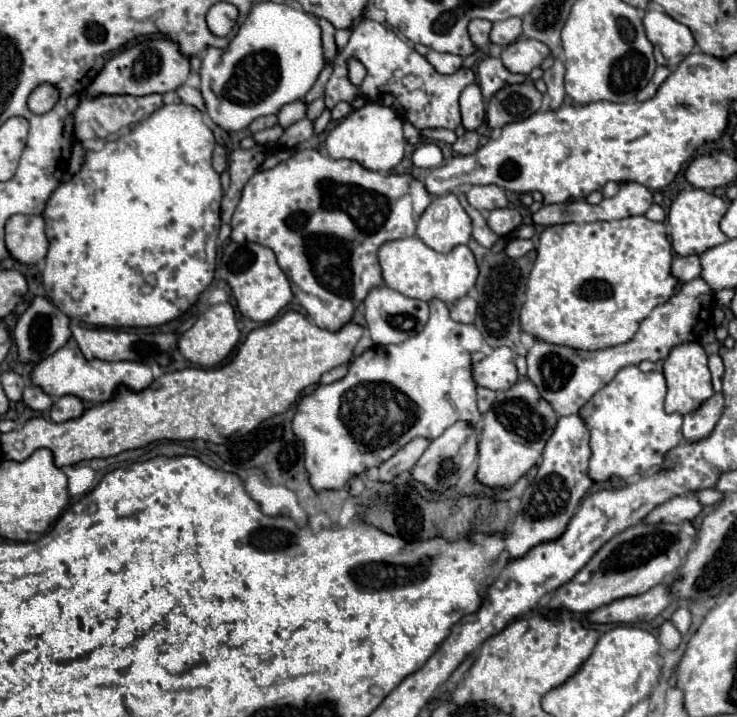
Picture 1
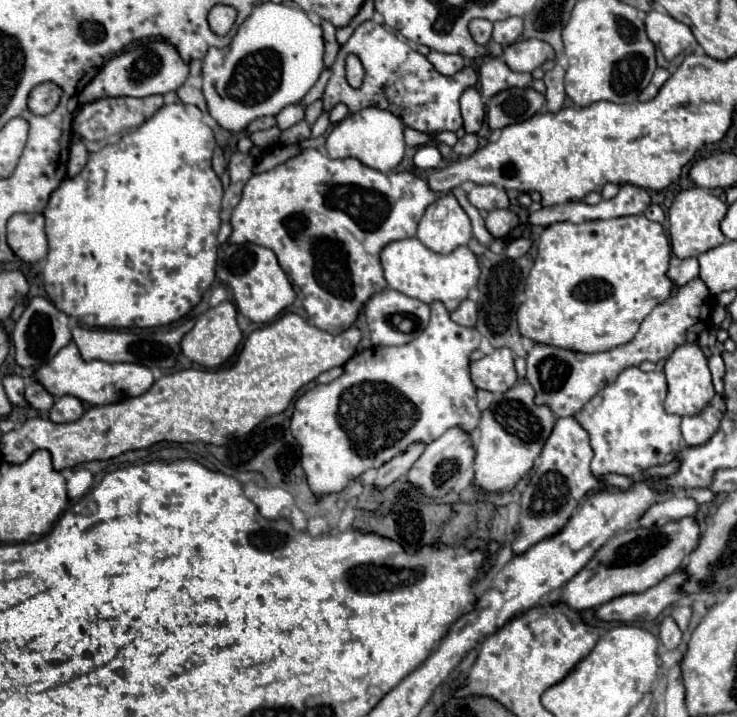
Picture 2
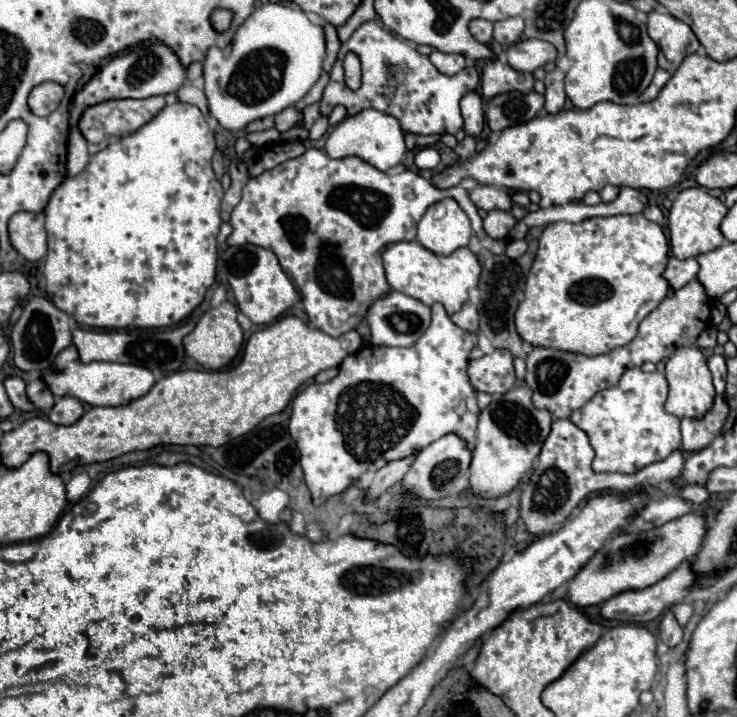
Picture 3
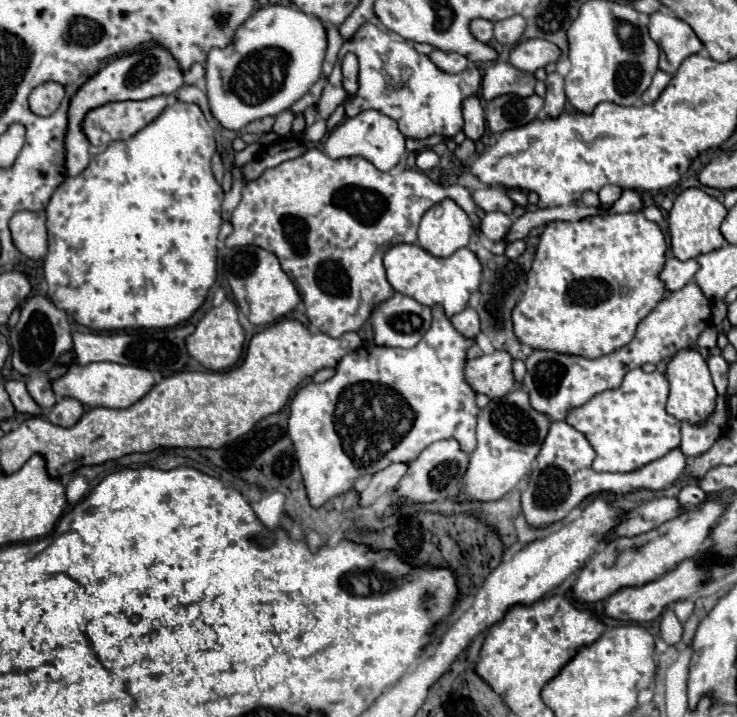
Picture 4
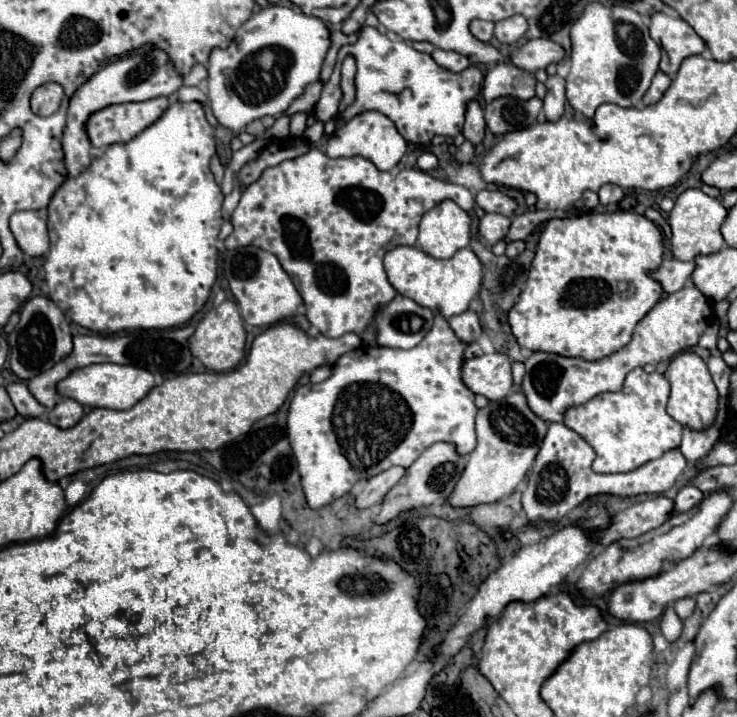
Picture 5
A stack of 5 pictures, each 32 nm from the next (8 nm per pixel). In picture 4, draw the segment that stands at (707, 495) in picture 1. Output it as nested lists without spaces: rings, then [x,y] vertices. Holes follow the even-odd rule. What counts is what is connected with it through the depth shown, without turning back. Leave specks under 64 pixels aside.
[[[696,484],[684,486],[684,488],[680,490],[680,494],[678,494],[678,502],[680,502],[680,506],[682,506],[684,510],[694,508],[694,506],[702,504],[704,500],[706,500],[706,492],[700,490]]]

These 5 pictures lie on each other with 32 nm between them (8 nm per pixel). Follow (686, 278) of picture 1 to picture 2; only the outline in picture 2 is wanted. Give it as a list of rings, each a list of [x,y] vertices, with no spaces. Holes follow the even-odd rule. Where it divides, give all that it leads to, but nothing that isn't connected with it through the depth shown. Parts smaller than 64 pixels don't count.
[[[672,256],[666,276],[672,280],[674,286],[680,288],[680,286],[684,286],[686,282],[690,282],[690,280],[694,280],[698,276],[698,260],[696,258],[680,260],[680,258]]]

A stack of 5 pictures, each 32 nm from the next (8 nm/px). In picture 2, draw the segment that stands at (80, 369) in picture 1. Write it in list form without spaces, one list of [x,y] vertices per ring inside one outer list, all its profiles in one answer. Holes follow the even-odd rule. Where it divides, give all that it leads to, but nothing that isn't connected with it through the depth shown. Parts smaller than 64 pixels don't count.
[[[74,342],[64,346],[44,368],[38,370],[38,382],[44,384],[44,388],[52,396],[76,396],[82,402],[88,402],[92,406],[104,406],[104,404],[116,404],[122,398],[132,398],[132,396],[142,396],[150,390],[154,384],[154,376],[150,368],[144,368],[140,364],[112,364],[112,362],[84,362],[80,358],[80,352]]]

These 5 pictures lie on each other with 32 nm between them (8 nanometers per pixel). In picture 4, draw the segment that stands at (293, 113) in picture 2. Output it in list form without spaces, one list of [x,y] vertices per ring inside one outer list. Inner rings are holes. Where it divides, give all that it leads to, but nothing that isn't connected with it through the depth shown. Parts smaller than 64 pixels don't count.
[[[290,110],[282,112],[280,116],[276,116],[276,124],[272,128],[274,134],[278,134],[280,138],[284,138],[286,134],[290,134],[290,128],[292,128],[292,120],[294,120],[294,114]]]

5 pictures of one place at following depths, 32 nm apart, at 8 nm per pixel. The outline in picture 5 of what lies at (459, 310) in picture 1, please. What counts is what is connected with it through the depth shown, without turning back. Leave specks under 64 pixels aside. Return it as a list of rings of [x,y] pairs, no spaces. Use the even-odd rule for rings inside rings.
[[[466,310],[458,316],[452,316],[450,320],[450,328],[454,330],[454,334],[464,342],[464,344],[472,344],[478,342],[482,336],[482,328],[480,328],[480,320],[476,316],[476,312]]]

